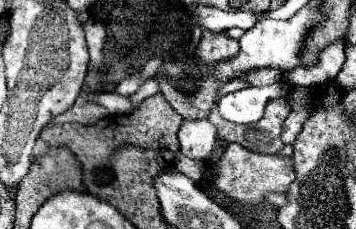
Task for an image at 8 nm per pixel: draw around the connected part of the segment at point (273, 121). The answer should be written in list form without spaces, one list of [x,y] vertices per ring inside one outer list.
[[[234,79],[225,84],[217,93],[213,109],[208,120],[218,128],[218,138],[226,142],[240,142],[244,148],[260,154],[276,154],[284,144],[280,140],[282,124],[286,116],[290,114],[290,104],[286,98],[276,98],[268,102],[266,112],[260,122],[252,126],[239,125],[234,123],[225,123],[217,111],[218,100],[229,92],[239,90],[239,79]]]

